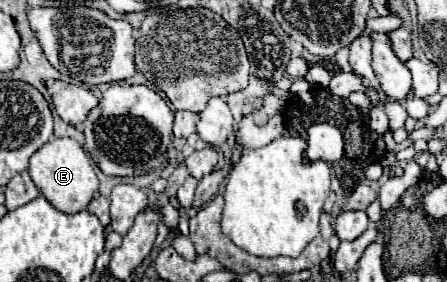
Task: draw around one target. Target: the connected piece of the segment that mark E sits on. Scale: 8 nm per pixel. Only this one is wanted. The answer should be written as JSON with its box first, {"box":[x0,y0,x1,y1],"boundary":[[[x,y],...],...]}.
{"box":[29,137,99,213],"boundary":[[[71,137],[49,139],[49,143],[45,143],[45,147],[41,147],[41,151],[37,151],[37,155],[33,155],[33,159],[29,161],[29,175],[41,195],[63,213],[77,213],[87,209],[89,201],[93,199],[99,187],[89,157],[85,155],[83,147]]]}

